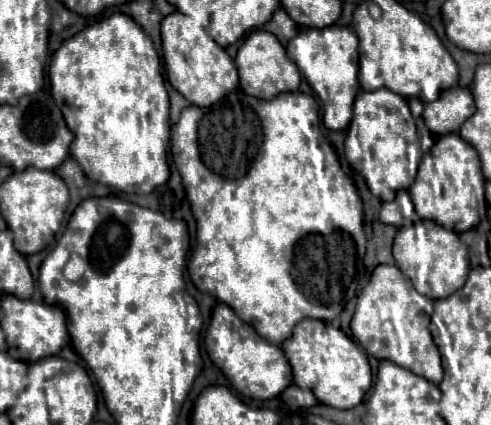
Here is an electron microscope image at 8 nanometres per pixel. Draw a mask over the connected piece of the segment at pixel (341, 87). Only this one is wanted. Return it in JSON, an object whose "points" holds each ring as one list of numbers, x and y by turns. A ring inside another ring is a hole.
{"points":[[331,25,325,29,303,29,287,43,287,55,321,99,325,127,333,131,347,129,353,117,353,101,359,91,359,41,353,29,341,25]]}

